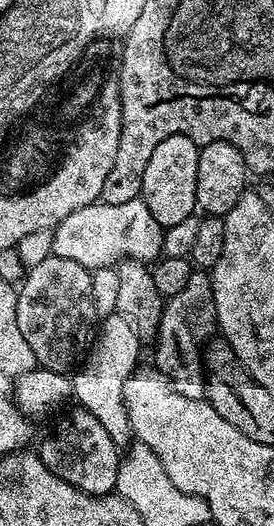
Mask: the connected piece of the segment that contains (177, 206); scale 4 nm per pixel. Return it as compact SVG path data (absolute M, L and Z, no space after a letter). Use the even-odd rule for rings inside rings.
M168 136L168 140L160 140L160 144L156 144L156 152L152 152L148 168L144 168L144 184L140 197L145 202L148 212L156 216L163 228L179 224L195 213L196 164L199 149L198 143L188 136Z

